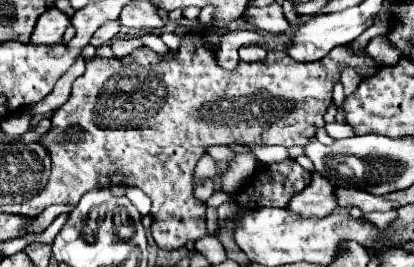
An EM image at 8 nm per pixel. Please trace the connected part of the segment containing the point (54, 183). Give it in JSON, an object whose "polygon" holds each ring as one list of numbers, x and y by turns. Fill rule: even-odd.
{"polygon":[[177,26,175,28,175,36,181,38,181,44,177,50,169,50,167,54,157,54,155,50,147,48,147,46,141,46,141,48,135,48,129,56,125,58,95,58,91,62,87,62,87,68,85,68,85,74,79,76,75,82,73,82,73,88,71,88,71,94,69,94,69,100,59,106,51,118,51,130,47,134,41,136,39,144,47,148,49,156,51,156,51,176,49,176,49,182,47,182,47,188,43,188,35,198,31,198,29,202,29,214,39,214,43,212,47,206,51,204,67,204,67,206,77,206,79,204,79,198,89,192,89,190,95,190,95,188,107,188,107,186,115,186,115,184,121,184,121,186,137,186,141,188,153,202,153,208,151,208,151,216,153,216,153,226,151,226,151,234,155,238,155,242,163,248,179,248,187,242,195,242,203,236,207,236,207,228,205,228,205,210,207,210,207,204,197,200,195,194,193,194,193,168,197,164,197,160,207,152,209,146,217,144,217,146,229,146,229,144,283,144,283,146,305,146,309,144,309,140,315,136,315,130,319,126,325,126,323,122,323,114,331,102,331,92,333,92,333,84,335,84,335,76,337,72,341,70,341,66,353,66,363,78,365,76,371,76,375,70,377,70,377,64,375,60,361,52,361,54,349,54,345,46,337,46,333,48,323,60,317,60,317,62,309,62,309,64,301,64,301,62,295,62,293,58,289,58,287,54,283,52,269,52,267,54,267,60,265,62,259,62,259,64,251,64,251,62,243,62,239,60,237,68,235,70,225,70,217,64,217,52,213,46,207,44,205,40,205,30,209,32,215,32,219,36,223,36,225,32,229,32,227,28,201,28,199,32,195,28,189,28,189,26]]}

